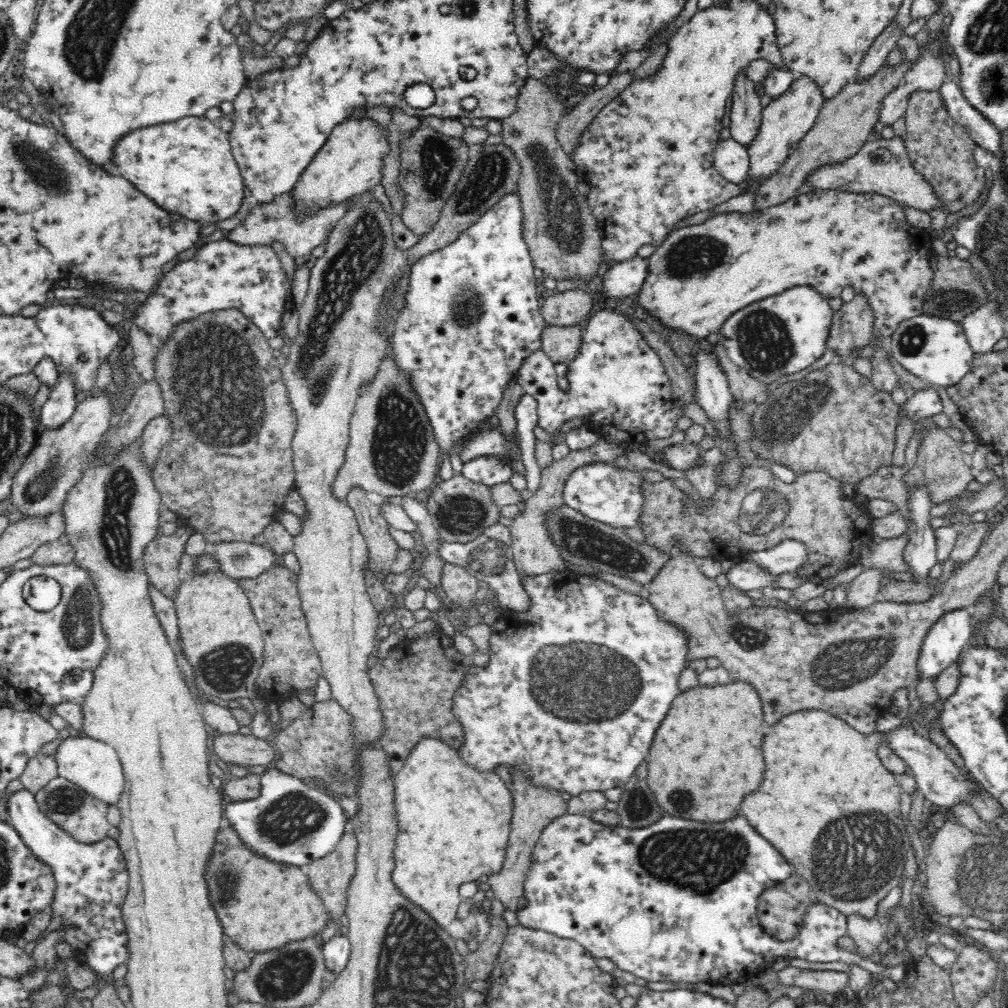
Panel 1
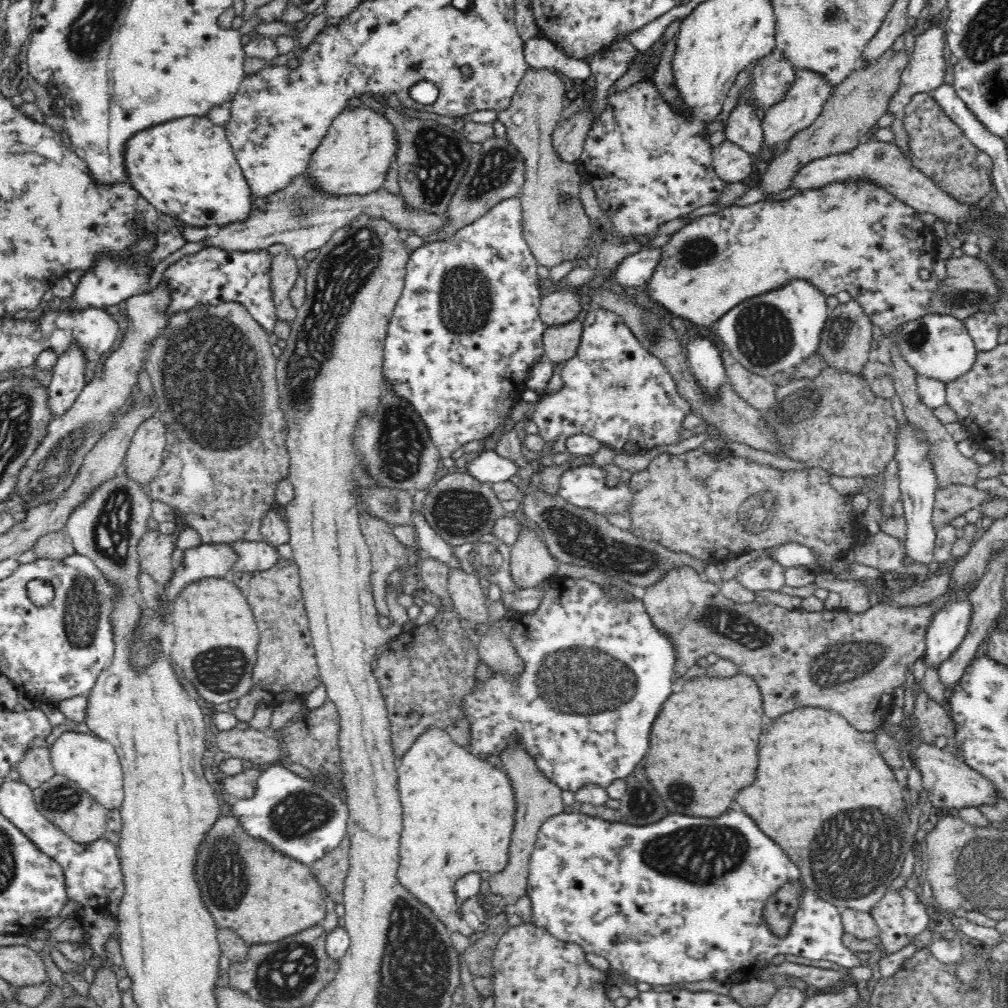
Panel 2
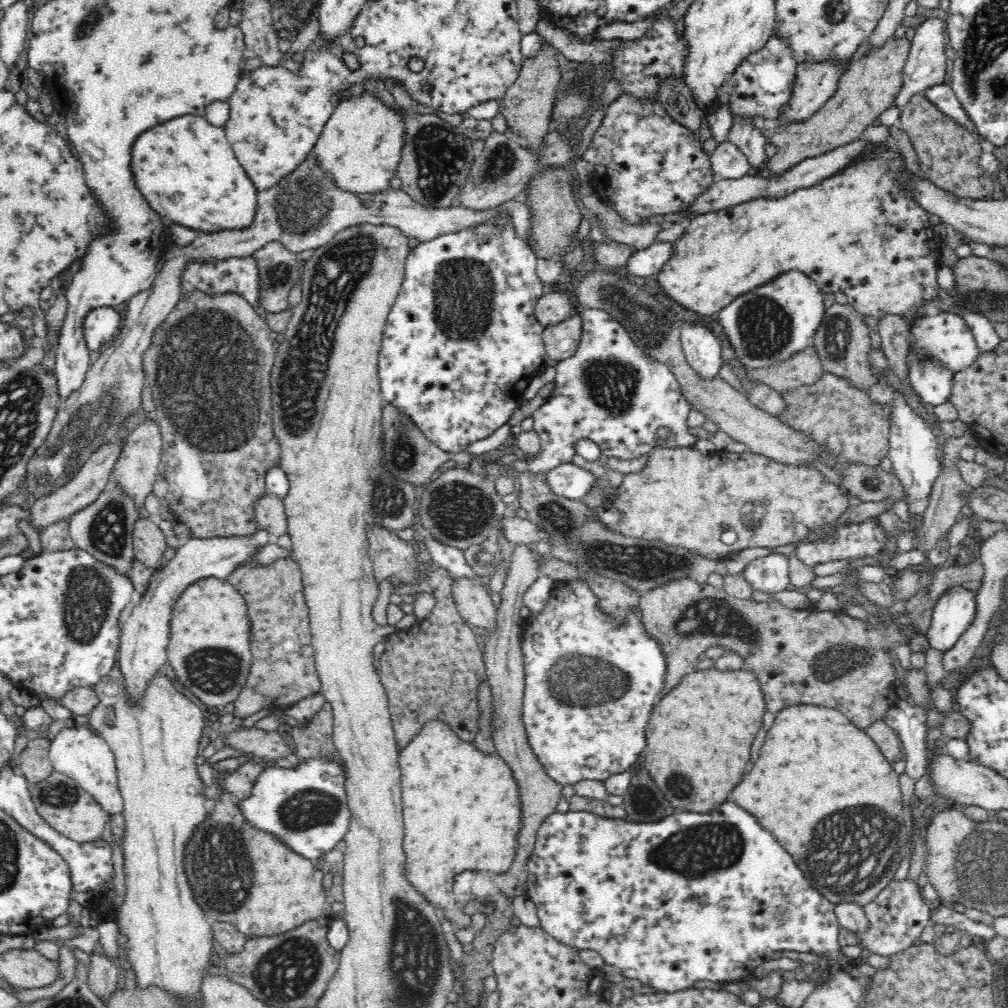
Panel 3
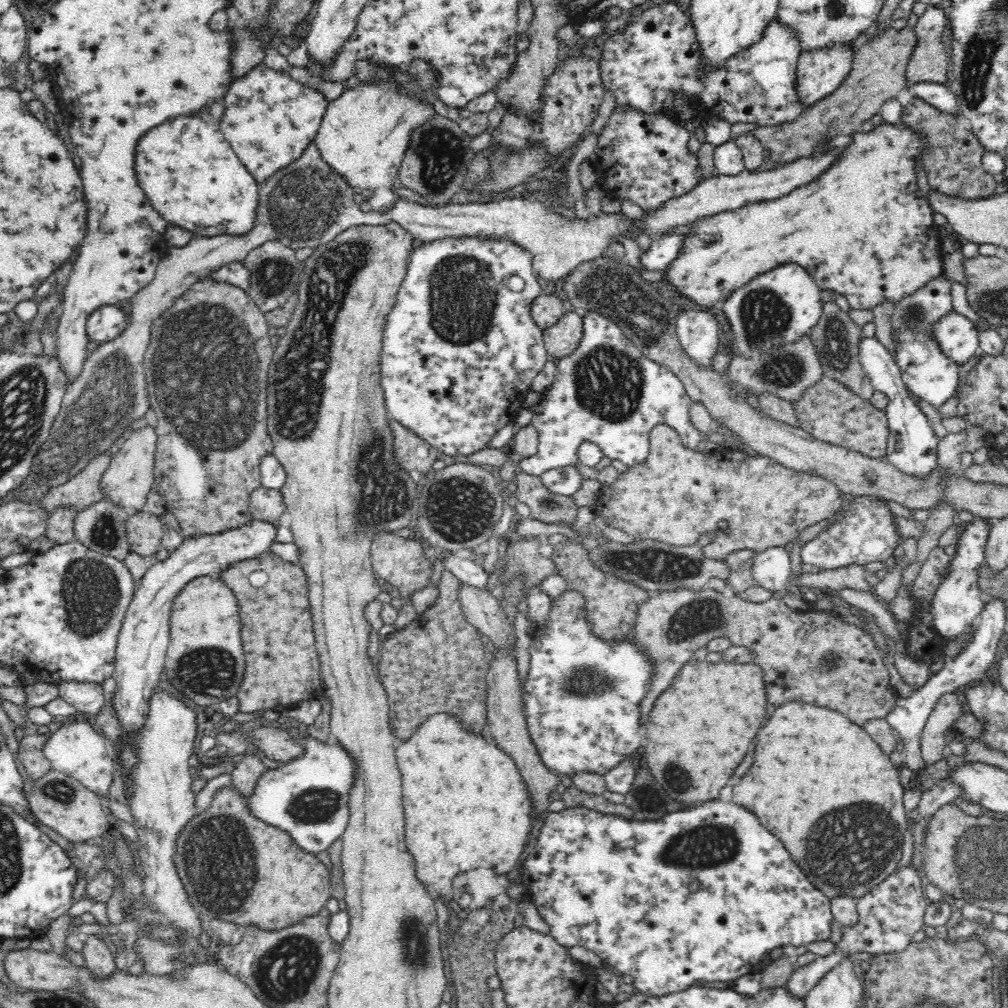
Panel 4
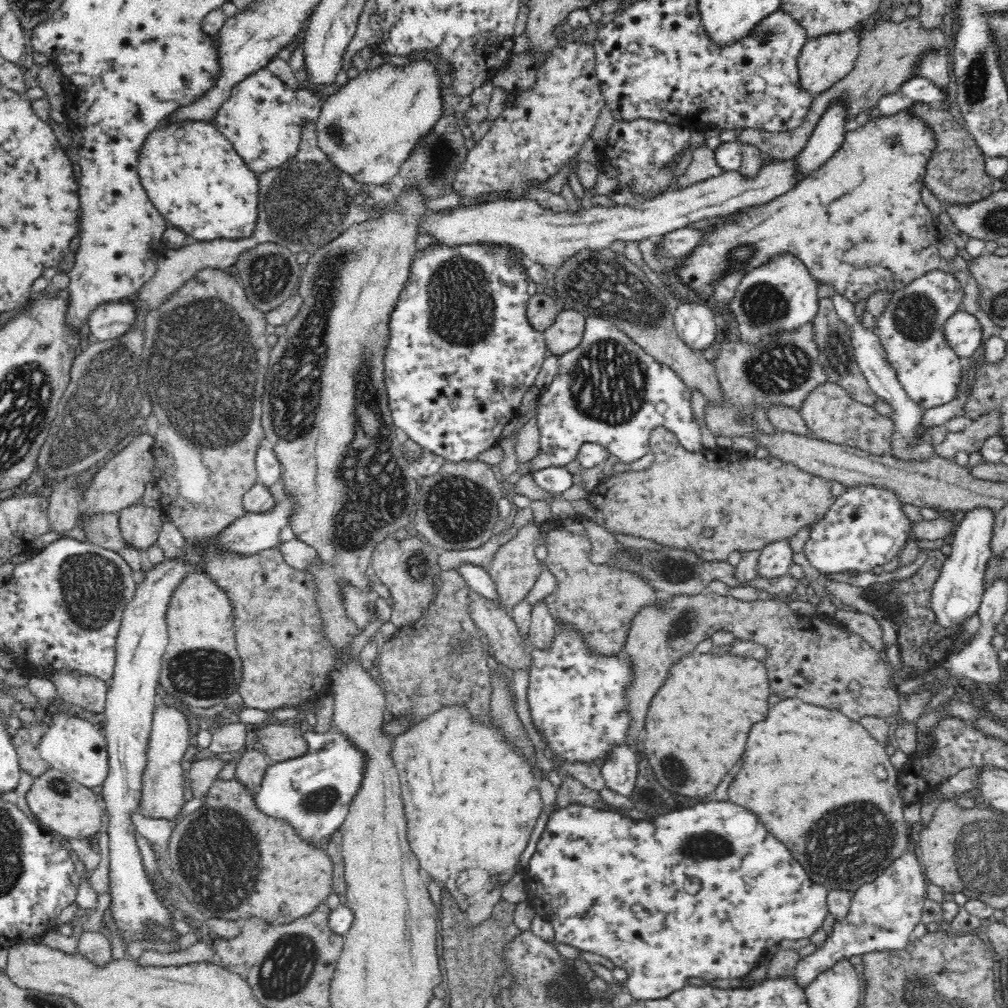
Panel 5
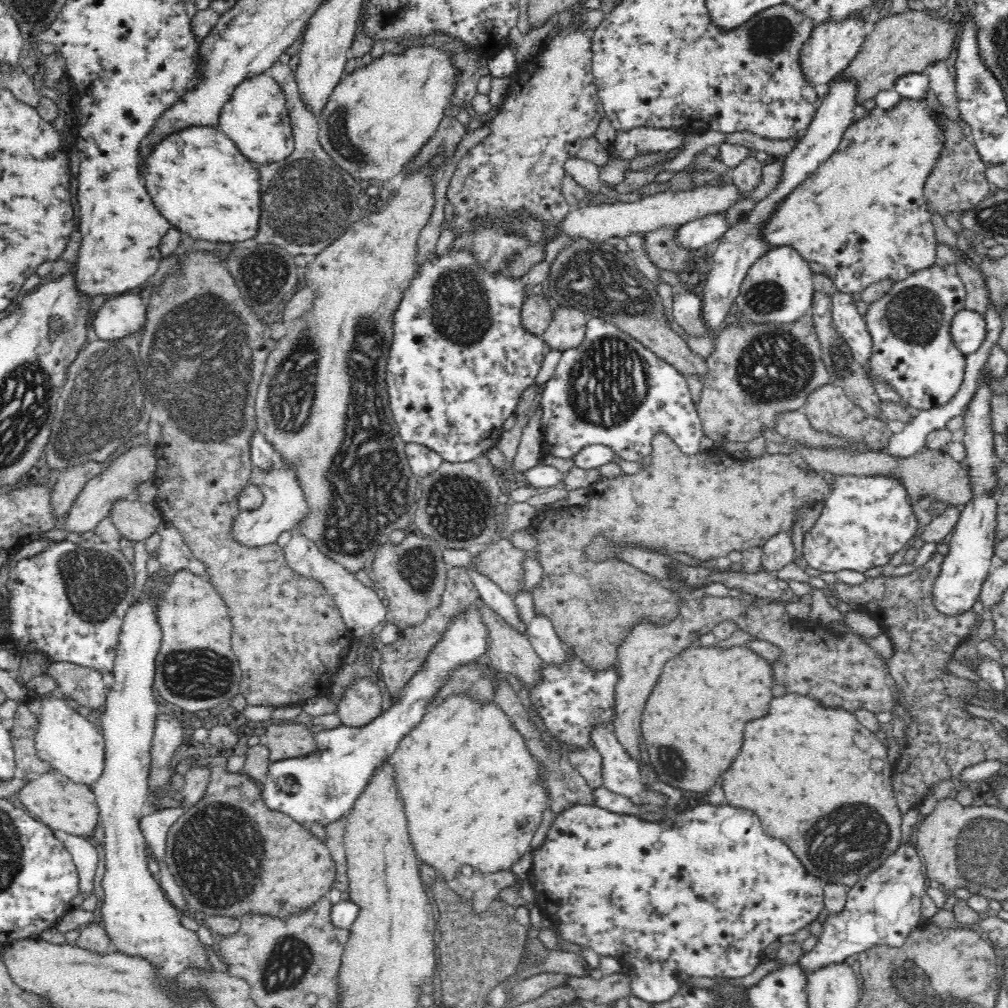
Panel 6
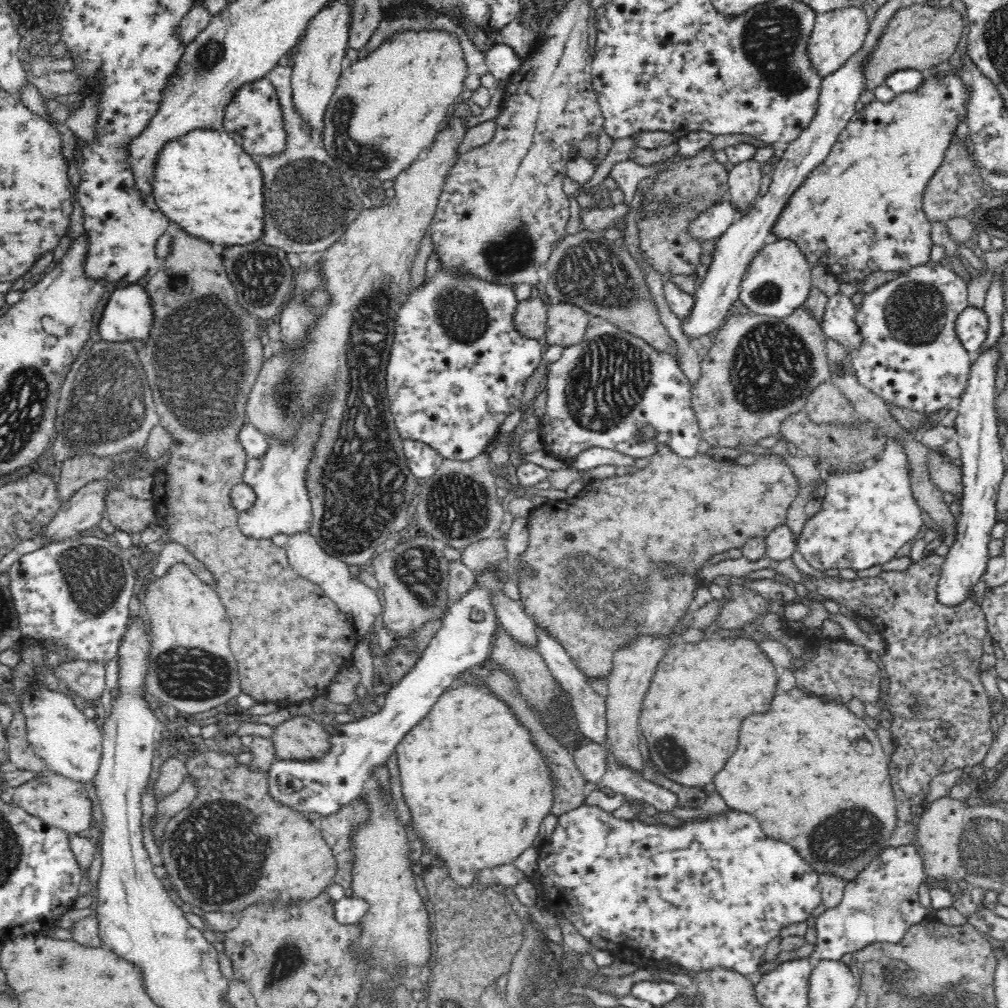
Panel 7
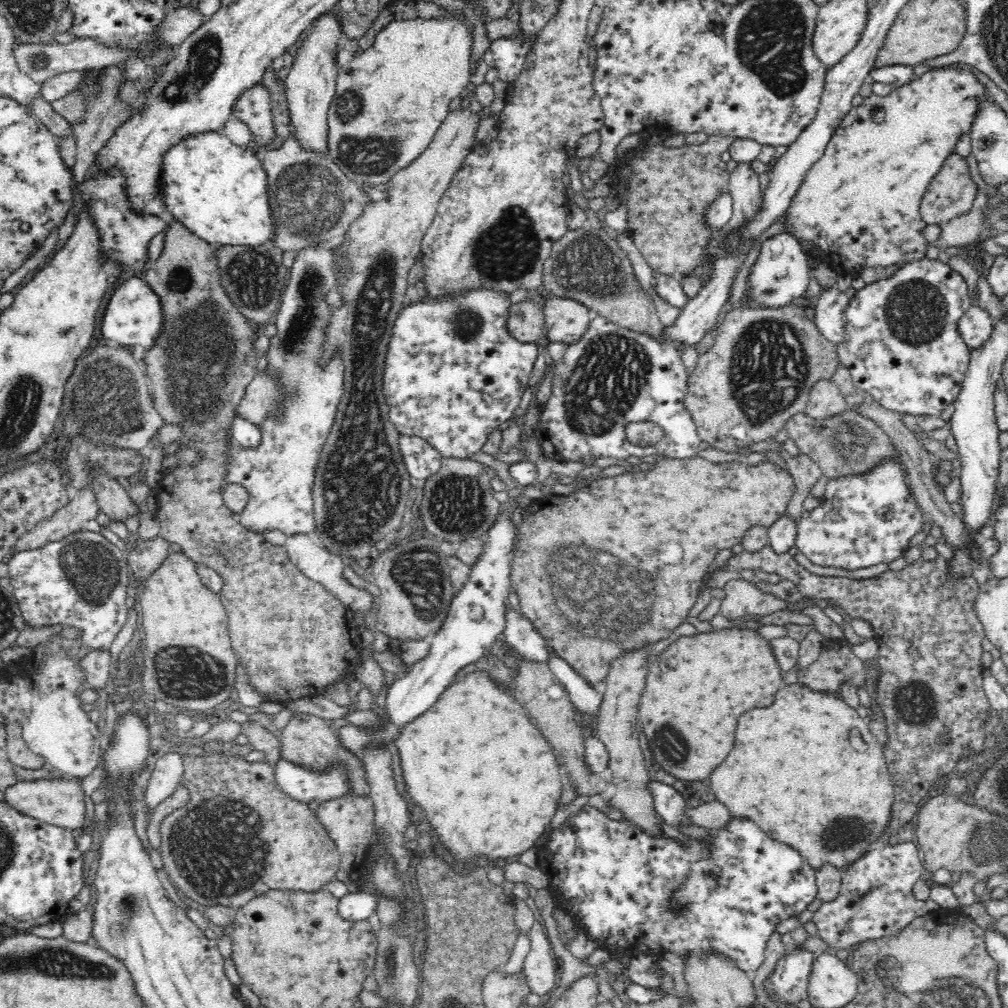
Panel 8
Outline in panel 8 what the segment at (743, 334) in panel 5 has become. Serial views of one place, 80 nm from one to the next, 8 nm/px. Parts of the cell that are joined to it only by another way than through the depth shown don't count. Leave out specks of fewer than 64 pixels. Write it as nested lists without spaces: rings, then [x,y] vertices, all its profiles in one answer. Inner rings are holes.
[[[788,231],[764,240],[747,280],[746,296],[749,304],[753,305],[752,302],[755,302],[755,306],[759,304],[762,307],[781,307],[801,301],[812,277],[807,255],[799,239]]]

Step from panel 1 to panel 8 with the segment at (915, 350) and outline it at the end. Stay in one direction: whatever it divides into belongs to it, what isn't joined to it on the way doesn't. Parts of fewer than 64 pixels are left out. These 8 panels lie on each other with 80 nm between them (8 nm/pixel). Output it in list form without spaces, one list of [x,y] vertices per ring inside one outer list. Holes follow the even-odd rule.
[[[974,304],[958,320],[958,330],[960,330],[964,342],[971,349],[975,349],[990,338],[994,323],[995,321],[988,311]]]

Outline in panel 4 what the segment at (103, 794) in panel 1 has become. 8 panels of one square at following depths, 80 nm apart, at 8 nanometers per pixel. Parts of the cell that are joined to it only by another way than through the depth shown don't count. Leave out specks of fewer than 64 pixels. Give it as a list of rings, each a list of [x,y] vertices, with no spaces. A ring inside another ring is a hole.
[[[73,718],[68,719],[57,733],[49,734],[50,738],[46,739],[42,745],[42,754],[51,763],[51,768],[59,770],[68,776],[75,778],[80,784],[87,789],[94,791],[100,797],[100,803],[104,808],[111,811],[117,819],[122,819],[130,825],[136,824],[136,817],[132,815],[129,806],[122,806],[118,802],[108,800],[107,786],[111,781],[113,774],[114,750],[110,748],[105,736],[99,732],[93,725],[86,722],[76,722]]]

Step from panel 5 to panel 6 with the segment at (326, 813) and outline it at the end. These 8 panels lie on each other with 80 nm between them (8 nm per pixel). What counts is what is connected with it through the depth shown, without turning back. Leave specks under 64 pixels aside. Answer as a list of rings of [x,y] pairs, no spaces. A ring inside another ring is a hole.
[[[480,596],[466,610],[452,616],[446,630],[439,636],[424,664],[403,684],[399,695],[388,710],[378,713],[364,726],[338,726],[316,734],[318,750],[300,758],[277,760],[269,766],[262,782],[262,796],[270,809],[284,811],[306,825],[316,822],[327,825],[348,813],[355,801],[389,757],[394,754],[402,738],[425,718],[438,690],[446,685],[454,670],[485,661],[489,649],[489,626],[485,622],[485,601]]]

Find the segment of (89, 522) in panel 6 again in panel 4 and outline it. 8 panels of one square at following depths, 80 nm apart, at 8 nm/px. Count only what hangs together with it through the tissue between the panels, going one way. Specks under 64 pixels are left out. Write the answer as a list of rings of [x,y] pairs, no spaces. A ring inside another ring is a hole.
[[[144,426],[134,430],[124,441],[119,451],[110,456],[110,464],[102,473],[99,480],[99,493],[110,504],[129,511],[137,511],[143,508],[147,494],[153,488],[155,474],[155,446],[157,434],[154,428]]]

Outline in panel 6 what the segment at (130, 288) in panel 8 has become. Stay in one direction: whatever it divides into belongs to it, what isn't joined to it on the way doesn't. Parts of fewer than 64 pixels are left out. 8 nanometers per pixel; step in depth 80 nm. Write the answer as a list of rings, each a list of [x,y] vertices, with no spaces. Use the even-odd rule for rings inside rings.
[[[140,289],[110,296],[99,308],[93,330],[100,341],[117,341],[126,336],[139,336],[145,329],[147,308]]]

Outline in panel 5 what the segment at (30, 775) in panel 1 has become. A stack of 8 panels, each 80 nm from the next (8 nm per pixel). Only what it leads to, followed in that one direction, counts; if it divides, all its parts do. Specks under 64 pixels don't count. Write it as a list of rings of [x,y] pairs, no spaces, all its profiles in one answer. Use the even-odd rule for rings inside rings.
[[[22,709],[16,712],[16,718],[20,720],[20,728],[12,734],[19,767],[28,775],[37,776],[44,774],[50,766],[42,760],[38,750],[40,738],[47,733],[47,724],[42,722],[32,709]]]

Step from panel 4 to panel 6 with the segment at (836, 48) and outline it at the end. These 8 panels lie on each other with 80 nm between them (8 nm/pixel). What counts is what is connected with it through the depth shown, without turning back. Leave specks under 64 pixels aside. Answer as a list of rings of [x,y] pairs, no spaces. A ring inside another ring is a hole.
[[[850,13],[843,19],[824,19],[812,31],[801,52],[802,67],[812,85],[822,89],[829,80],[844,72],[860,52],[871,23],[865,14]]]

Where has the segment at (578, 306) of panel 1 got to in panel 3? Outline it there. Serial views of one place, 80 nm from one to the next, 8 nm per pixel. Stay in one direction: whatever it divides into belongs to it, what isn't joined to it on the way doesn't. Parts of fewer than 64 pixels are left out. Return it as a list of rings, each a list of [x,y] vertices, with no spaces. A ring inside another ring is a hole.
[[[552,291],[545,293],[536,301],[534,307],[535,317],[538,322],[547,327],[570,315],[572,303],[564,292]]]

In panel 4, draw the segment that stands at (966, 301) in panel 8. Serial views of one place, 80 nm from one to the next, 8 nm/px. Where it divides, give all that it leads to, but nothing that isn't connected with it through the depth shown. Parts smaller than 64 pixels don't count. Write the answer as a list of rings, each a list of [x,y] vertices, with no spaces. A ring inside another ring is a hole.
[[[940,273],[935,277],[929,278],[923,285],[920,285],[917,289],[914,289],[911,293],[902,295],[893,304],[893,311],[887,318],[887,326],[891,330],[891,336],[893,336],[893,342],[895,347],[893,348],[894,362],[898,365],[901,372],[902,381],[906,386],[906,389],[910,390],[914,396],[918,396],[920,400],[928,402],[930,406],[942,406],[944,402],[948,402],[950,398],[954,396],[958,389],[958,375],[961,365],[956,363],[950,355],[944,353],[944,349],[940,347],[940,343],[936,341],[934,337],[934,326],[950,312],[954,310],[954,300],[952,300],[952,278],[950,276]]]

